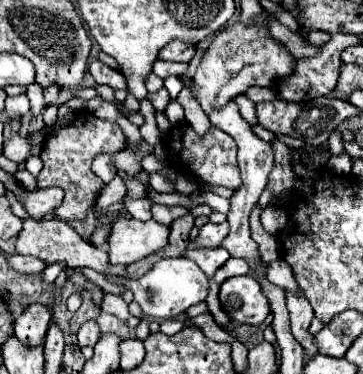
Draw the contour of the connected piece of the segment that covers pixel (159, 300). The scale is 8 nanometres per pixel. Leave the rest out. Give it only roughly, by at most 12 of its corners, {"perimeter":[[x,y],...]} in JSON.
{"perimeter":[[192,259],[158,261],[128,281],[146,317],[172,319],[206,299]]}

